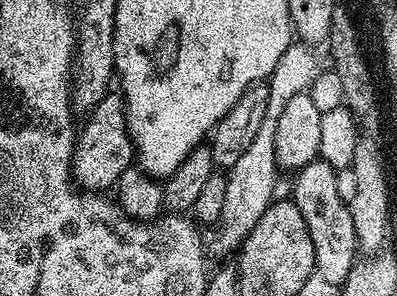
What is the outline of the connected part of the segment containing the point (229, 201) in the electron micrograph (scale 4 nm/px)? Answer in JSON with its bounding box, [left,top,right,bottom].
[215,45,319,257]

